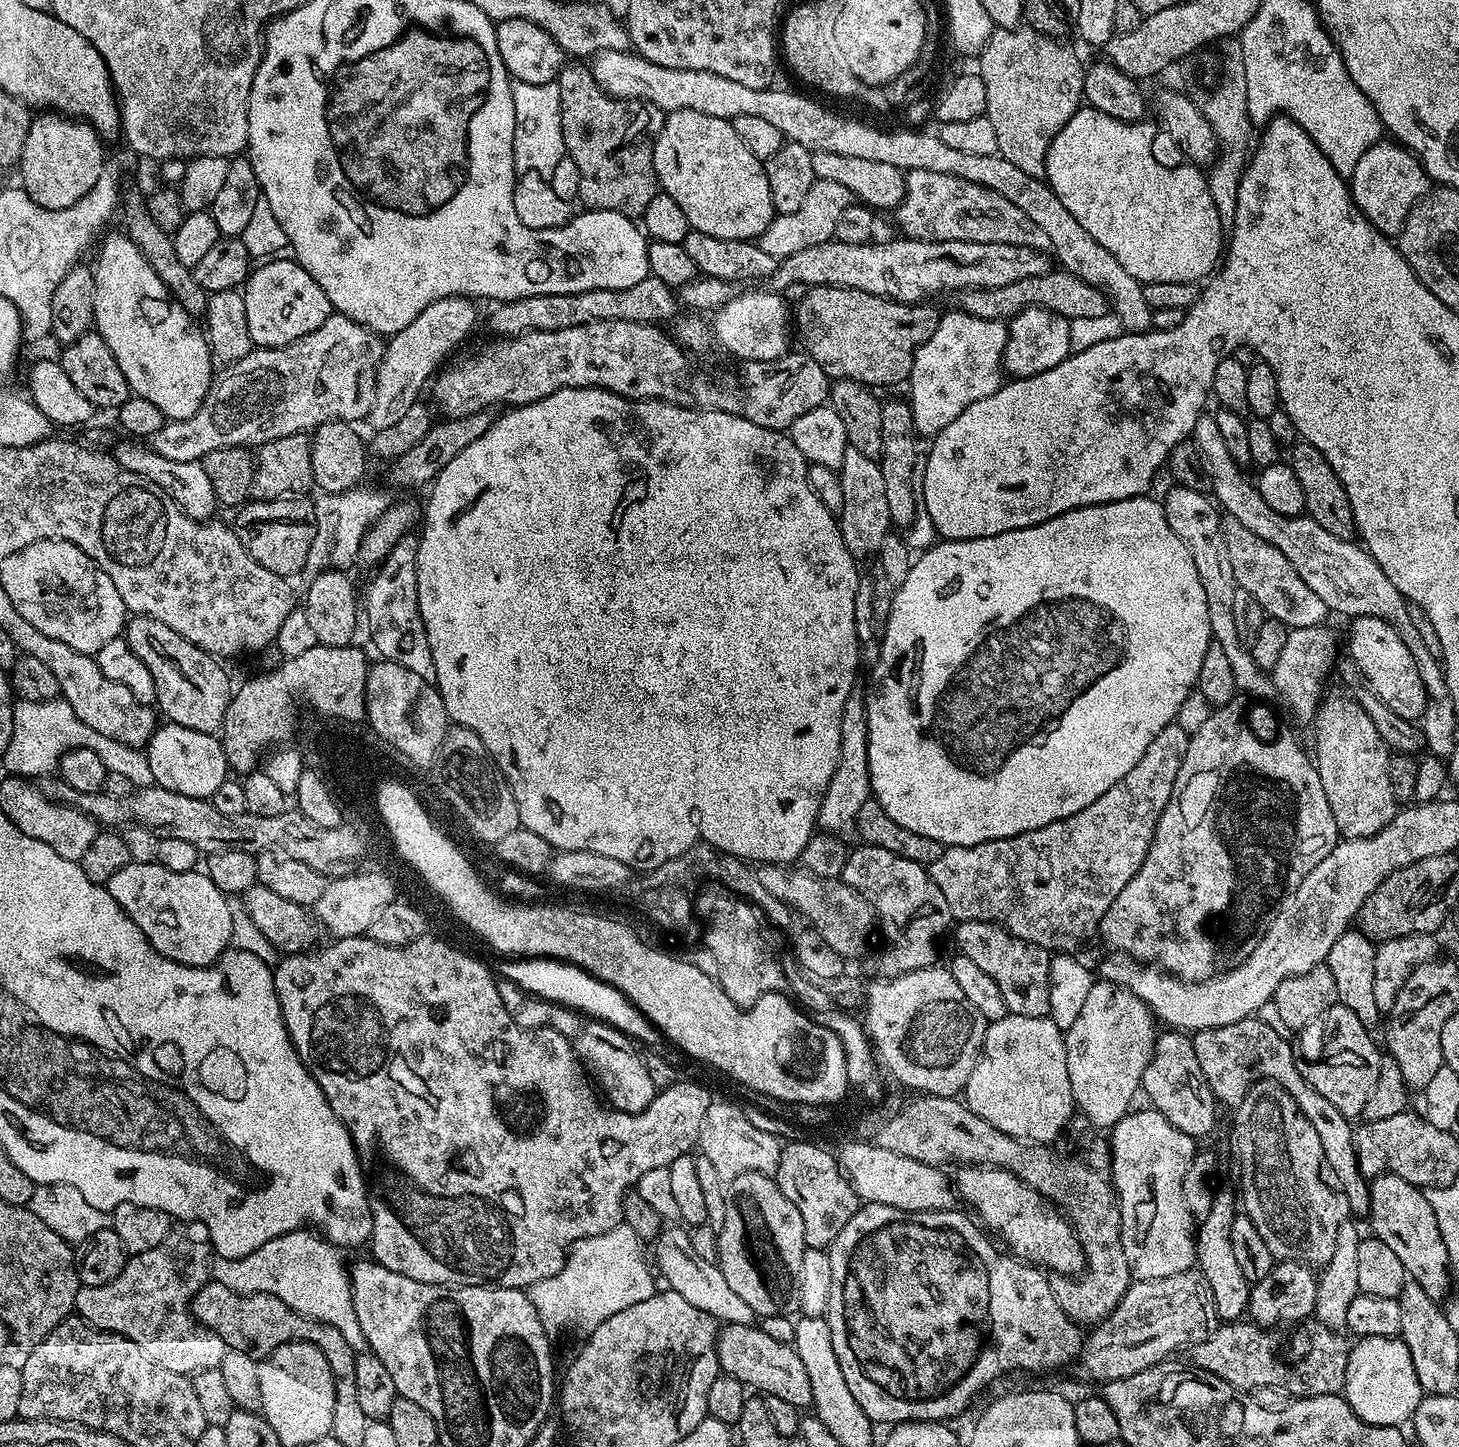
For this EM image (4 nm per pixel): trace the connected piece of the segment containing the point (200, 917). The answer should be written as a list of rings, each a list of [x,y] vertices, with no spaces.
[[[129,862],[108,880],[106,887],[148,941],[175,964],[206,968],[229,951],[233,905],[229,897],[210,882],[207,871],[175,872],[158,863]]]

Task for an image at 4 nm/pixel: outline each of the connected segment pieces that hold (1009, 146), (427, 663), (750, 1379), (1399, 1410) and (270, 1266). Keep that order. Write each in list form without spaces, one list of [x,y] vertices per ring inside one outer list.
[[[1017,26],[1014,28],[996,28],[993,31],[992,37],[986,42],[986,46],[978,54],[978,71],[982,82],[986,82],[986,115],[990,126],[994,126],[994,134],[998,137],[998,153],[1005,156],[1010,162],[1014,162],[1014,166],[1018,166],[1018,170],[1026,170],[1026,174],[1031,176],[1044,176],[1044,163],[1048,157],[1050,146],[1054,142],[1054,138],[1062,130],[1062,126],[1066,126],[1066,122],[1070,122],[1070,118],[1082,106],[1084,100],[1084,73],[1086,71],[1085,65],[1080,65],[1080,60],[1067,48],[1066,45],[1055,36],[1047,36],[1035,32],[1033,28],[1027,26]]]
[[[409,534],[400,539],[400,543],[390,550],[390,554],[371,573],[372,581],[368,589],[362,592],[362,616],[368,619],[368,632],[372,635],[372,644],[381,653],[383,659],[394,662],[398,666],[406,666],[406,670],[418,674],[418,678],[429,682],[435,681],[434,654],[430,654],[430,642],[426,642],[426,626],[422,622],[422,614],[418,610],[418,570],[416,569],[416,546],[418,540]]]
[[[729,1324],[719,1329],[716,1353],[721,1373],[733,1376],[749,1389],[757,1388],[764,1392],[760,1394],[765,1397],[782,1398],[797,1410],[807,1409],[812,1403],[812,1391],[806,1366],[802,1366],[802,1358],[798,1358],[791,1343],[783,1344],[778,1337],[756,1327],[752,1324]]]
[[[1398,1336],[1357,1339],[1349,1349],[1342,1394],[1364,1424],[1401,1427],[1411,1421],[1414,1410],[1423,1400],[1424,1391],[1404,1340]]]
[[[301,1230],[282,1234],[242,1258],[213,1259],[210,1276],[238,1294],[270,1294],[282,1298],[282,1302],[295,1312],[334,1326],[334,1330],[338,1330],[359,1354],[367,1349],[368,1343],[362,1334],[362,1326],[358,1326],[358,1314],[354,1314],[350,1272],[346,1264],[344,1268],[340,1255],[341,1249],[328,1243],[323,1235]]]

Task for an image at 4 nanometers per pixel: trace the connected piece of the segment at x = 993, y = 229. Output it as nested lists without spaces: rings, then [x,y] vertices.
[[[907,169],[904,177],[904,197],[894,209],[896,224],[901,228],[900,232],[905,237],[916,240],[961,240],[962,242],[976,243],[1012,243],[1014,246],[1047,249],[1048,239],[1043,230],[1038,230],[1014,202],[1002,198],[1002,194],[995,192],[993,188],[983,188],[974,182],[966,182],[957,176],[950,174],[936,174],[934,170]]]

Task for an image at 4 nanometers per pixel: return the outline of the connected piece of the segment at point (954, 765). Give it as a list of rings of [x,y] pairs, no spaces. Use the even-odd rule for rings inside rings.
[[[1151,495],[1135,496],[1129,500],[1115,500],[1109,504],[1091,504],[1085,508],[1075,508],[1069,512],[1058,514],[1046,522],[1038,522],[1038,526],[1026,526],[1022,530],[1006,530],[1002,534],[994,534],[986,538],[973,540],[944,540],[936,542],[929,552],[917,555],[912,561],[910,574],[906,574],[906,582],[895,589],[893,605],[890,607],[889,621],[882,627],[879,637],[880,657],[872,668],[872,684],[876,688],[866,692],[866,722],[868,723],[868,773],[872,796],[882,806],[882,810],[898,826],[906,826],[906,830],[914,830],[914,834],[922,834],[922,838],[934,838],[934,842],[953,848],[954,846],[978,846],[982,842],[990,842],[998,838],[1010,838],[1018,834],[1026,834],[1030,830],[1038,830],[1050,822],[1058,822],[1062,818],[1070,818],[1078,814],[1078,810],[1086,810],[1090,802],[1102,798],[1110,786],[1114,786],[1134,766],[1138,766],[1138,758],[1146,754],[1146,746],[1162,734],[1165,726],[1173,723],[1178,714],[1178,706],[1197,687],[1202,658],[1206,658],[1208,645],[1213,643],[1210,630],[1210,614],[1206,610],[1206,594],[1202,590],[1202,581],[1198,579],[1198,570],[1194,566],[1194,558],[1190,558],[1190,550],[1182,543],[1182,538],[1170,530],[1170,522],[1166,522],[1163,503],[1159,499],[1151,500]]]

